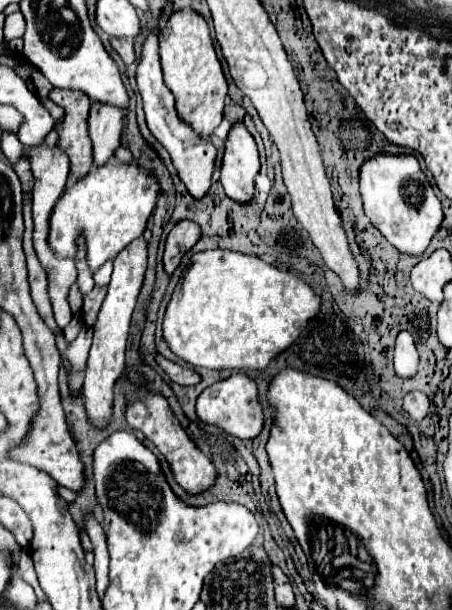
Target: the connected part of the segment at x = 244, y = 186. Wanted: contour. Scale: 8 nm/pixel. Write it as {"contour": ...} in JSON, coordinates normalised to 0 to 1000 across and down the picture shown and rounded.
{"contour":[[[533,198],[515,202],[498,228],[489,267],[489,303],[498,316],[529,333],[546,333],[560,323],[560,290],[569,280],[573,251],[564,228]]]}

